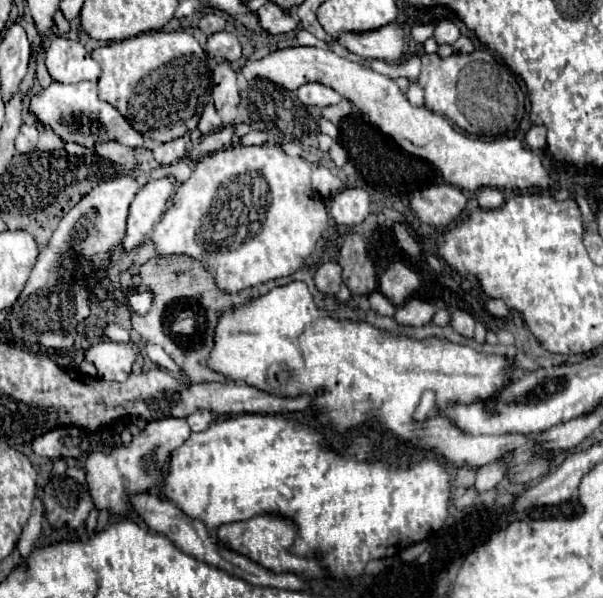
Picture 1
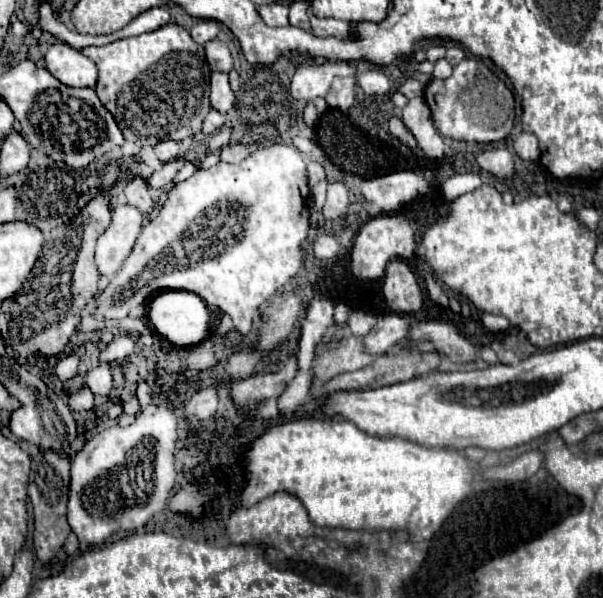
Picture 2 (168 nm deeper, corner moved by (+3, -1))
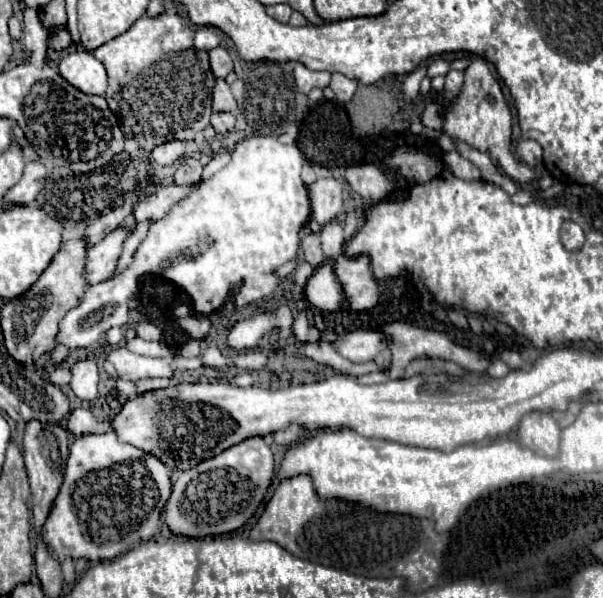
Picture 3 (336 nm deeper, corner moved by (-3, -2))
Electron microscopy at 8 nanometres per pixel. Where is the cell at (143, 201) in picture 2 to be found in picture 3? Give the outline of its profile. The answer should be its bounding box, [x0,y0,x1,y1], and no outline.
[134,185,194,221]

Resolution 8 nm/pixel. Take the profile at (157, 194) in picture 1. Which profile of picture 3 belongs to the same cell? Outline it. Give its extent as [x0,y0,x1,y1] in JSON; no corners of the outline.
[84,227,130,285]

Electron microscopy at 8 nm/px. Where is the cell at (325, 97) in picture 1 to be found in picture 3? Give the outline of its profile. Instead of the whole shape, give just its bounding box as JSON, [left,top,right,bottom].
[294,63,330,93]

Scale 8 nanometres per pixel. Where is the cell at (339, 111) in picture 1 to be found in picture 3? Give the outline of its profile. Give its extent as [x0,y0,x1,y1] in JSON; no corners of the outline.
[330,73,358,103]

